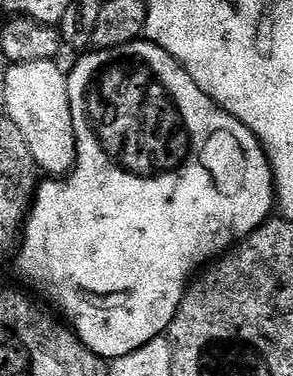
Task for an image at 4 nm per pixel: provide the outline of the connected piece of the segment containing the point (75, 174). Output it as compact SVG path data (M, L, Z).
M136 40L119 47L95 48L90 52L80 53L76 58L79 59L76 60L75 67L67 74L75 133L75 166L62 180L43 180L47 182L38 183L21 230L21 245L17 250L17 258L19 254L19 270L23 273L24 280L33 289L40 290L60 310L58 313L66 319L75 335L87 345L87 349L104 360L112 360L125 357L155 338L164 337L170 331L171 321L175 319L183 295L187 293L189 283L196 277L197 272L230 250L235 243L248 238L258 226L272 217L277 191L275 175L271 173L271 161L255 138L255 133L245 124L238 122L232 114L222 110L209 95L201 92L193 76L189 76L189 72L185 72L182 64L173 56L169 56L165 48L146 40Z

